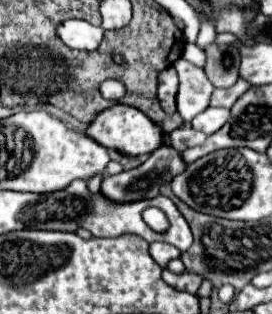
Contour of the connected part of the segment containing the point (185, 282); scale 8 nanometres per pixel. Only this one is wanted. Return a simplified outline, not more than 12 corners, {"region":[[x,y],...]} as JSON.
{"region":[[165,269],[163,279],[177,291],[195,293],[201,277],[185,271],[181,275]]}

